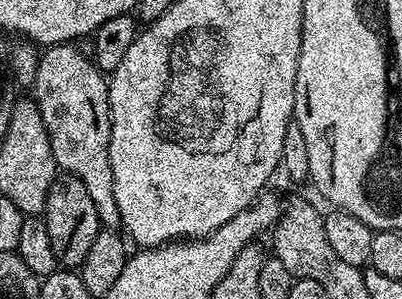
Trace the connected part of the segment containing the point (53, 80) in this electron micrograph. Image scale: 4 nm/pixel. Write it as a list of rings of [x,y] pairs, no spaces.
[[[75,44],[46,47],[39,55],[33,100],[39,105],[41,120],[49,132],[56,167],[75,174],[89,188],[100,223],[107,228],[120,225],[119,209],[113,192],[113,168],[109,164],[111,109],[104,71],[78,50]]]

